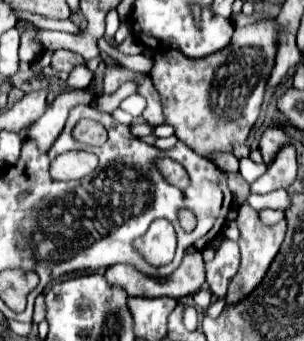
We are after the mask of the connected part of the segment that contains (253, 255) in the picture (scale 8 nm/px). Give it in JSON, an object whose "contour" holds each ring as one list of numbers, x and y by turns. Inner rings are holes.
{"contour":[[242,204,240,210,238,210,238,218,236,218,236,224,240,228,240,240,238,240,238,246,240,246,240,254,242,254,242,262,240,262,240,270,238,274,232,278,230,286,228,286,228,294,226,294,226,302,228,304,236,304,240,300,244,300,254,288,256,284,260,284,260,280,264,278,270,262,274,260,274,256,278,254,280,250,280,244,284,240,284,234,286,234,286,224,276,224,276,226,266,226,262,224,258,212,254,208,250,208,248,204]]}

